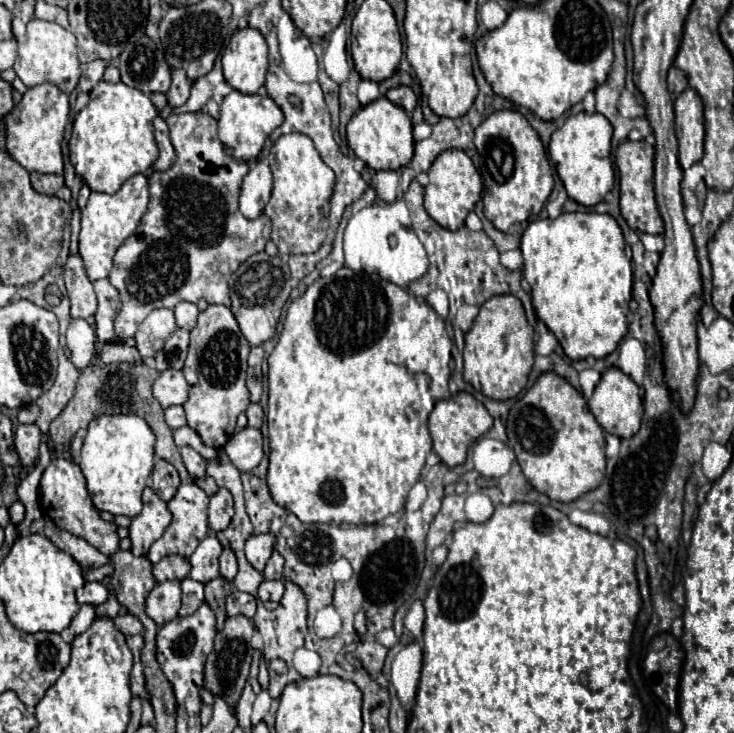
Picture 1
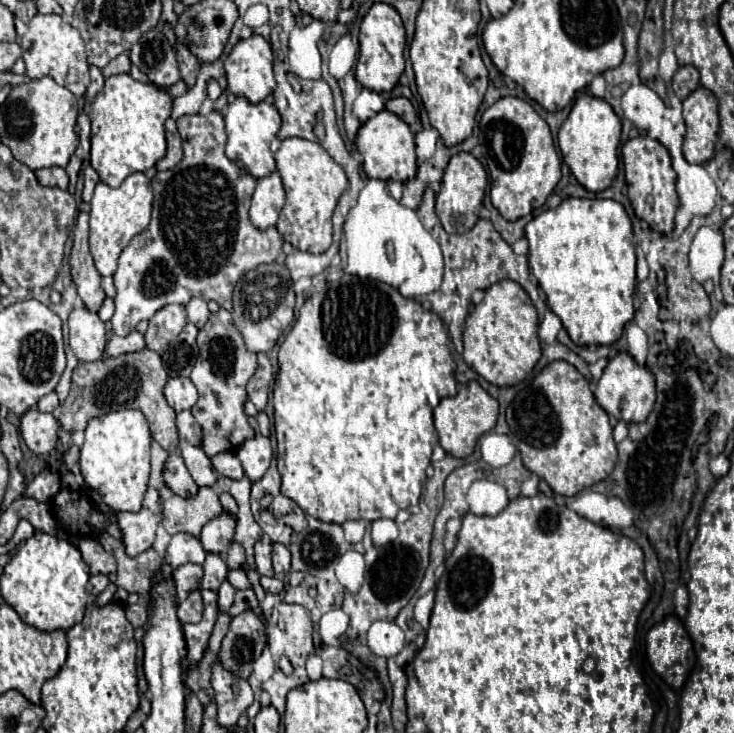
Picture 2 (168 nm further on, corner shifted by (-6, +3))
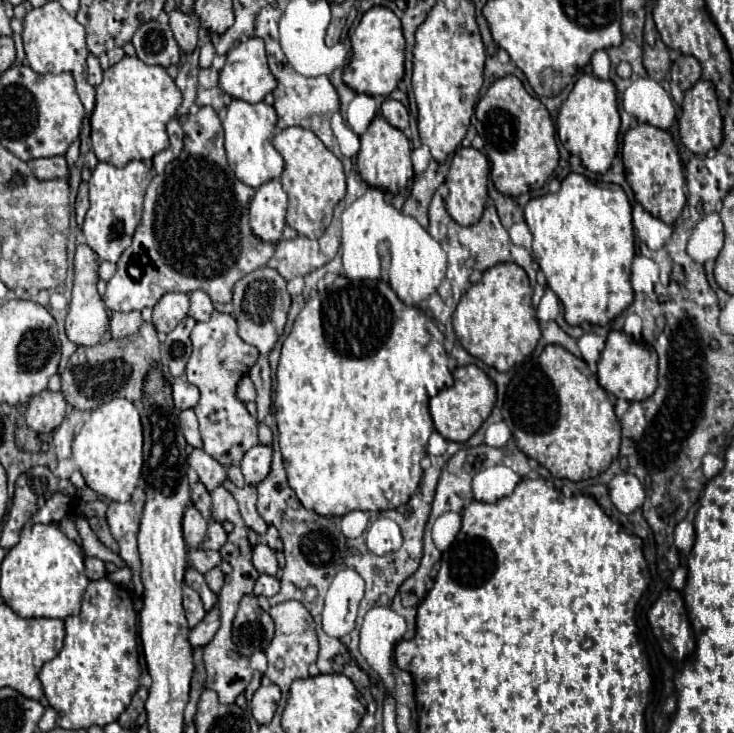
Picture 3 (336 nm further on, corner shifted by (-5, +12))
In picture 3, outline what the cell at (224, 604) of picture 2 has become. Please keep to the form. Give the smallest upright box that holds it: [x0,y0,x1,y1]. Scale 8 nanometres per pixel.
[188,608,220,650]

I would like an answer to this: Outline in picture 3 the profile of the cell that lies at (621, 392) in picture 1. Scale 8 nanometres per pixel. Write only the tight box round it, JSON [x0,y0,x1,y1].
[598,330,658,402]

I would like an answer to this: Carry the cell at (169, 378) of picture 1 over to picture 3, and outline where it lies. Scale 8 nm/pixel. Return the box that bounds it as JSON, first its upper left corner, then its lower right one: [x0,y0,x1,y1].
[172,382,200,410]

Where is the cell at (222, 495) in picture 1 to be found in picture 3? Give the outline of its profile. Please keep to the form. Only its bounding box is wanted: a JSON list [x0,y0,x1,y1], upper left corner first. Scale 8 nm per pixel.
[198,522,226,550]

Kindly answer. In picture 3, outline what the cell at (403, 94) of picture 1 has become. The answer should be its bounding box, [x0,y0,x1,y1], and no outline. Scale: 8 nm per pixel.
[380,100,408,130]

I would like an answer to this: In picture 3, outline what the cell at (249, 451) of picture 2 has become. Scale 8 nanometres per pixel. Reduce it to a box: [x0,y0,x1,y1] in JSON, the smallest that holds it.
[240,444,272,486]

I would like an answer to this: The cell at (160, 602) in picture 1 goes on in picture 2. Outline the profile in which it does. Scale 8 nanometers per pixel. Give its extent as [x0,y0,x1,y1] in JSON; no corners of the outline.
[171,563,203,603]

